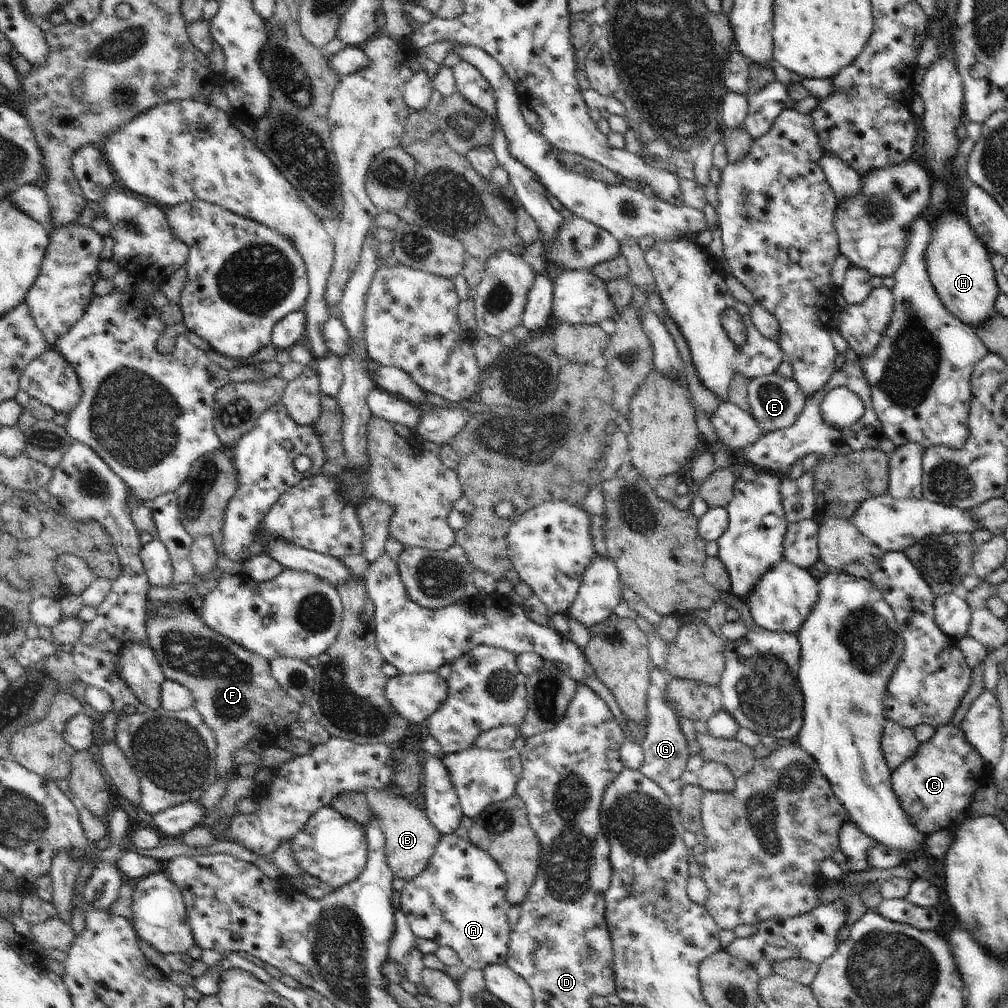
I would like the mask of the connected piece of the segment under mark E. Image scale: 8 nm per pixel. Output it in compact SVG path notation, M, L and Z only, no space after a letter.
M776 373L756 377L748 383L751 415L768 433L792 426L807 402L798 383Z

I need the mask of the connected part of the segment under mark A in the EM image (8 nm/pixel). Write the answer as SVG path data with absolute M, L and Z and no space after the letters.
M455 832L443 834L427 867L419 875L405 881L399 908L406 915L416 937L434 940L439 947L450 946L468 969L483 971L487 966L504 965L508 960L513 930L508 925L508 909L511 904L505 897L507 888L507 876L492 855Z

